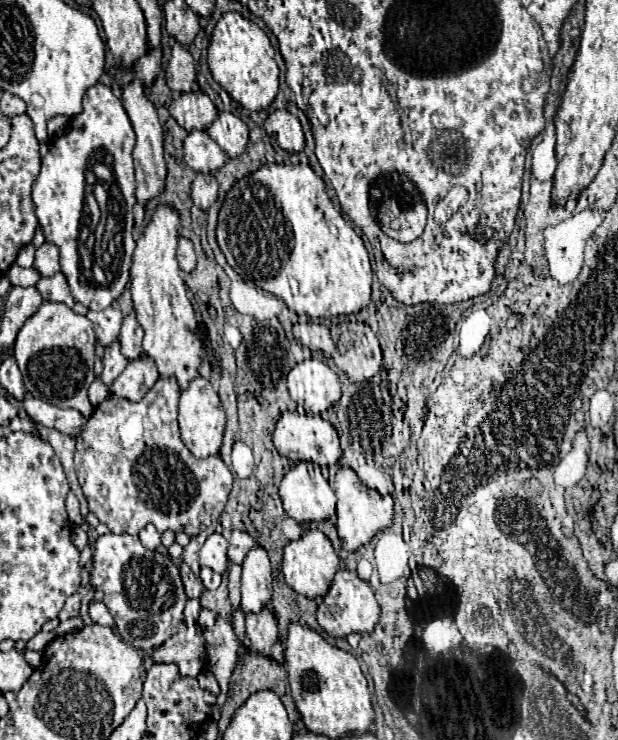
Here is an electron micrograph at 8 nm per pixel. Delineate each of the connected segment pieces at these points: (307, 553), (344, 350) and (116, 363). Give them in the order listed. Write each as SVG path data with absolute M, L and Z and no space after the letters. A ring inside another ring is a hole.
M308 528L300 540L294 540L284 548L284 560L282 560L284 580L294 592L306 598L312 598L312 600L322 598L328 592L338 566L340 566L340 558L336 550L332 548L324 532L320 532L318 528Z
M342 322L336 326L336 352L332 356L334 364L352 380L366 382L380 372L382 352L378 338L364 322Z
M114 340L110 346L106 346L106 354L104 354L104 372L102 372L102 382L106 386L110 386L114 382L114 378L126 368L128 360L124 360L124 354L120 352L120 342Z

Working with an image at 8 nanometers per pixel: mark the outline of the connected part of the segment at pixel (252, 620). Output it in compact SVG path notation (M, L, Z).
M262 608L258 614L246 614L246 636L250 640L250 648L264 656L270 656L270 646L278 640L274 614L268 608Z

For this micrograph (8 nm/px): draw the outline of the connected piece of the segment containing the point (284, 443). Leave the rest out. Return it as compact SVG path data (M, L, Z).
M284 412L274 430L274 446L280 456L288 458L290 462L308 460L318 466L334 466L342 456L340 440L330 422L324 422L320 416L302 416L298 412Z

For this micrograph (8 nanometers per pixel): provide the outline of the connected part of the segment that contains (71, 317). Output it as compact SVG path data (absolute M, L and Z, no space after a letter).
M42 302L18 330L14 342L14 356L24 376L26 392L48 404L72 408L82 416L90 416L94 410L88 400L88 388L94 382L94 344L96 336L86 316L76 314L66 304Z

